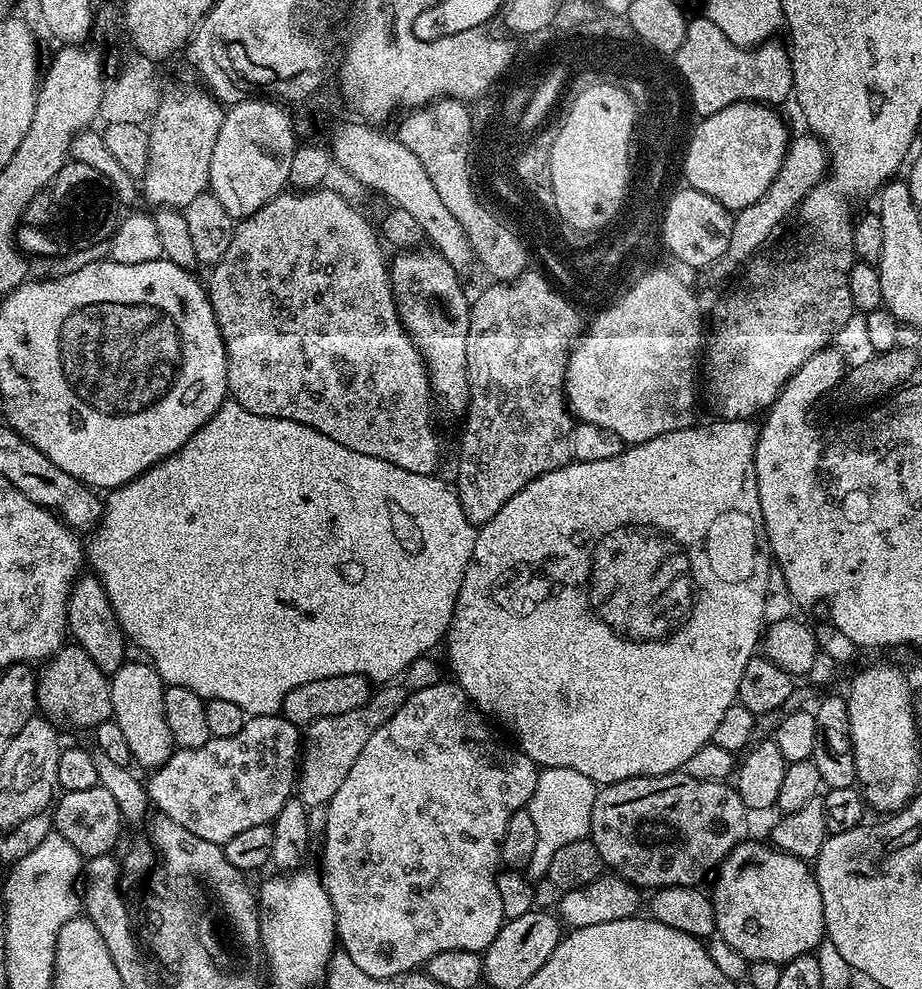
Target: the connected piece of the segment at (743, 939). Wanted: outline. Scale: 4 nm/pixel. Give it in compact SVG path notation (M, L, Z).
M748 838L737 846L716 870L710 895L719 939L729 943L749 962L761 960L783 966L794 958L815 953L820 940L822 944L825 939L822 894L818 890L815 871L805 861L764 844L755 844Z

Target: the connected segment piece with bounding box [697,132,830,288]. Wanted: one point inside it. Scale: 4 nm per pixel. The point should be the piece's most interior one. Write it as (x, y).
(806, 163)

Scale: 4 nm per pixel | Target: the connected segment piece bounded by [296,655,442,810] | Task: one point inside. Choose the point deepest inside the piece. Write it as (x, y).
(330, 746)

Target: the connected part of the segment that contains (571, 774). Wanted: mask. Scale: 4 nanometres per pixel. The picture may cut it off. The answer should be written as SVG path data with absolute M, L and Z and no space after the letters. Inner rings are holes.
M546 768L536 777L534 794L528 799L526 810L534 818L538 843L534 846L534 858L530 858L526 869L529 880L535 882L547 877L550 860L562 846L585 838L591 833L590 818L594 810L594 798L598 786L586 774L569 768Z

